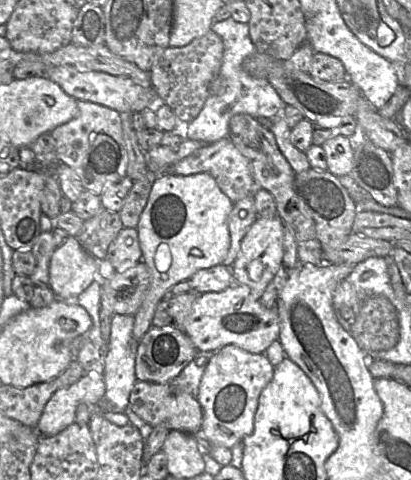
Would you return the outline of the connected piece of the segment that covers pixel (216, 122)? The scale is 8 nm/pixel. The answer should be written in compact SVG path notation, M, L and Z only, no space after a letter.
M231 17L219 22L214 22L211 30L215 32L223 42L224 51L222 63L218 75L210 84L210 94L198 116L191 122L183 125L184 138L213 143L228 137L230 118L238 113L245 113L257 117L275 118L282 114L286 103L279 96L267 79L255 78L249 75L243 68L244 60L256 52L248 23L240 23Z

